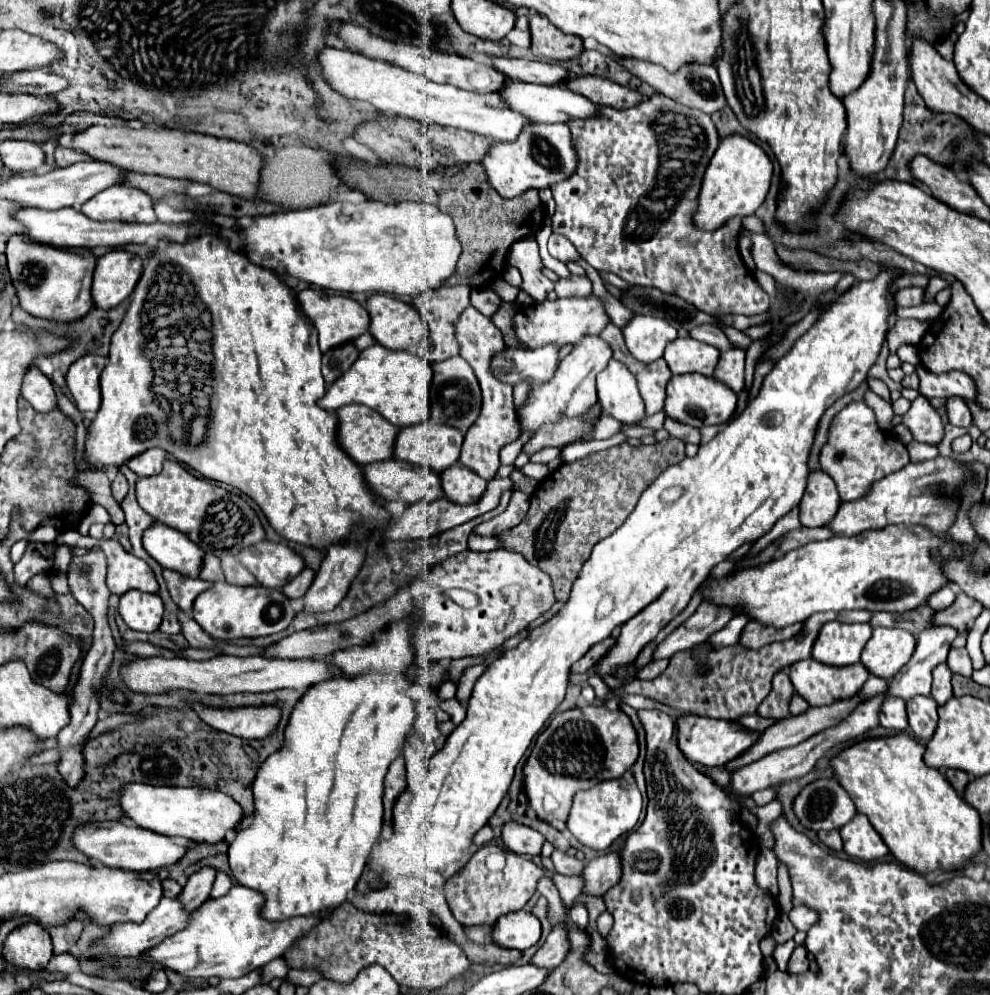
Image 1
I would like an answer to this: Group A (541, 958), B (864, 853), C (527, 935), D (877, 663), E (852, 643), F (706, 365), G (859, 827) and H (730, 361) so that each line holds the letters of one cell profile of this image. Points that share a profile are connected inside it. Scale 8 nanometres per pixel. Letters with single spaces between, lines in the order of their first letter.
A
B G
C
D
E
F
H

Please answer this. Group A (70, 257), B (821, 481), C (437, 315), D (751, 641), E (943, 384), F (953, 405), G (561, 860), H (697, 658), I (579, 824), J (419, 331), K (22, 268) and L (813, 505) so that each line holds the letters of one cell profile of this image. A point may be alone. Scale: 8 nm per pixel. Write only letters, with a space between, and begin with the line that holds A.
A K
B L
C
D
E
F
G
H
I
J

